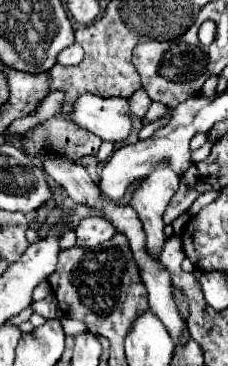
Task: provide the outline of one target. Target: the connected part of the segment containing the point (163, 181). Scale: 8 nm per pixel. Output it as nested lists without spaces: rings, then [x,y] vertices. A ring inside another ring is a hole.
[[[162,164],[148,178],[140,182],[130,202],[130,206],[138,212],[144,224],[146,248],[156,258],[162,252],[162,246],[166,242],[162,216],[172,194],[178,190],[178,184],[180,184],[180,176],[172,174],[172,170],[168,170],[168,166]]]

